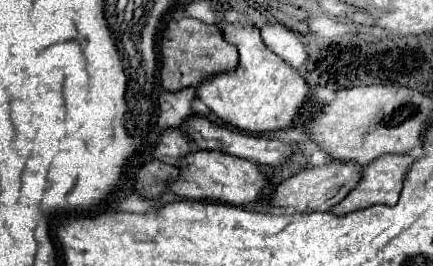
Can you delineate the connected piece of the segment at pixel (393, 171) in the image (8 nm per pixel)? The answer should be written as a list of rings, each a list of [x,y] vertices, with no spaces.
[[[385,154],[363,168],[363,178],[349,196],[331,208],[333,214],[349,214],[373,204],[395,206],[401,194],[403,178],[413,166],[415,158],[407,154]]]

